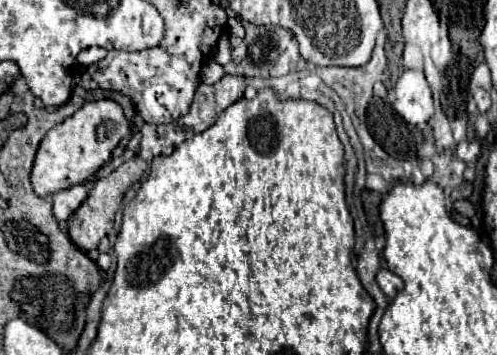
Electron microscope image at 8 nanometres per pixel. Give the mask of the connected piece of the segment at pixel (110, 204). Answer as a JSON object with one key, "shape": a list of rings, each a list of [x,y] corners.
{"shape":[[[131,157],[131,159],[127,159],[119,169],[115,169],[111,175],[107,175],[107,177],[103,177],[103,179],[99,179],[99,181],[95,183],[95,187],[93,187],[91,193],[89,193],[89,197],[83,201],[83,205],[81,205],[81,207],[73,213],[73,217],[67,221],[67,223],[69,223],[69,237],[71,237],[71,241],[73,241],[79,249],[83,249],[83,251],[95,249],[95,247],[99,245],[99,241],[113,229],[113,217],[115,217],[117,207],[119,207],[121,201],[123,201],[123,195],[127,193],[127,189],[129,189],[133,183],[137,183],[137,181],[143,177],[145,169],[147,169],[147,163],[145,163],[143,159]]]}

